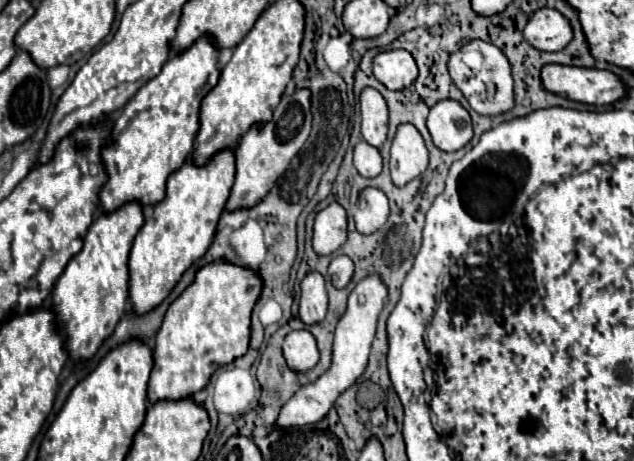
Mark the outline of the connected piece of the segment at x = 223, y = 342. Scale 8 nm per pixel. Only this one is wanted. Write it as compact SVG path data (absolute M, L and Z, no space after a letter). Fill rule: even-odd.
M215 260L201 266L183 294L167 310L153 348L153 370L147 386L151 402L181 400L201 390L213 372L243 356L251 338L251 310L263 290L257 270Z

